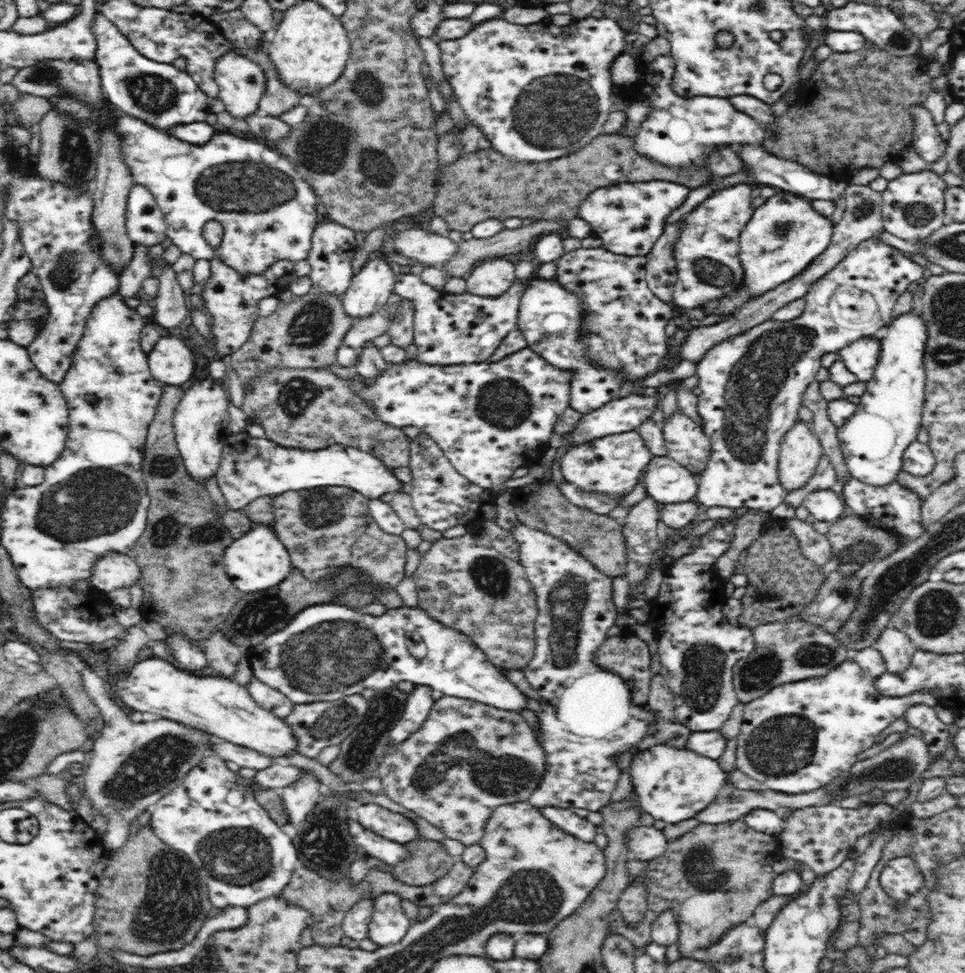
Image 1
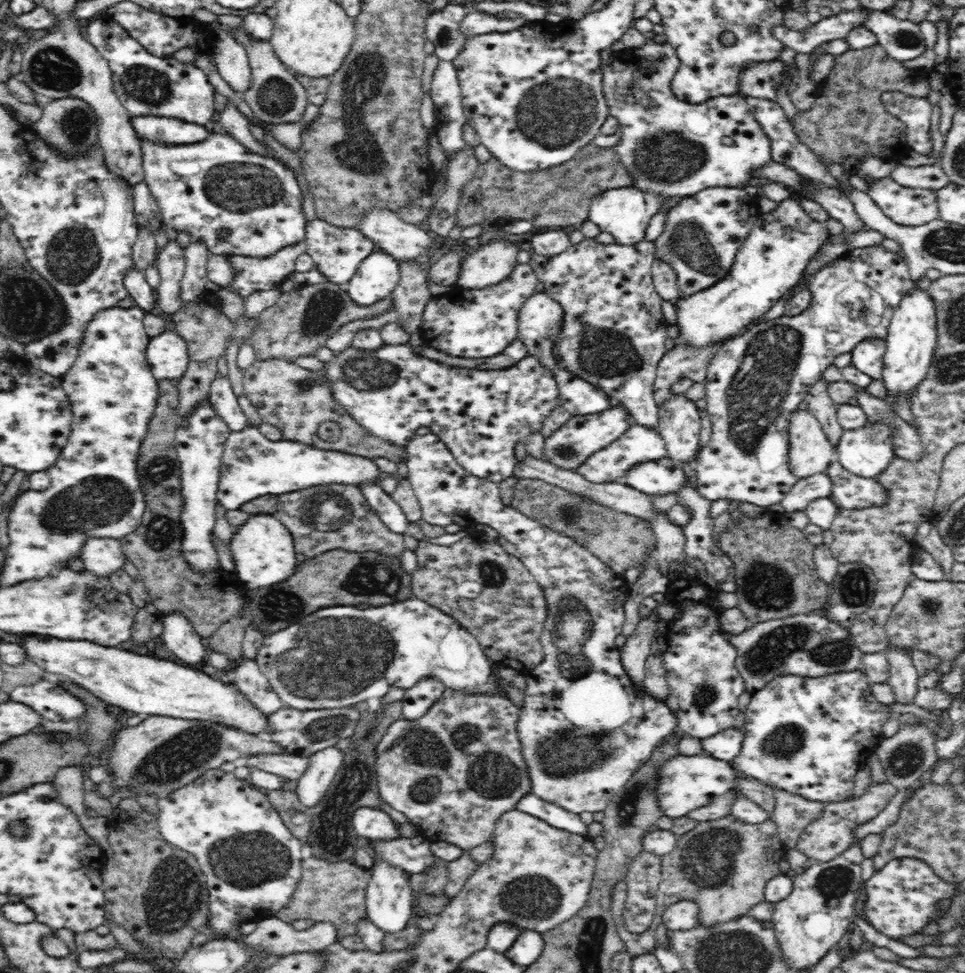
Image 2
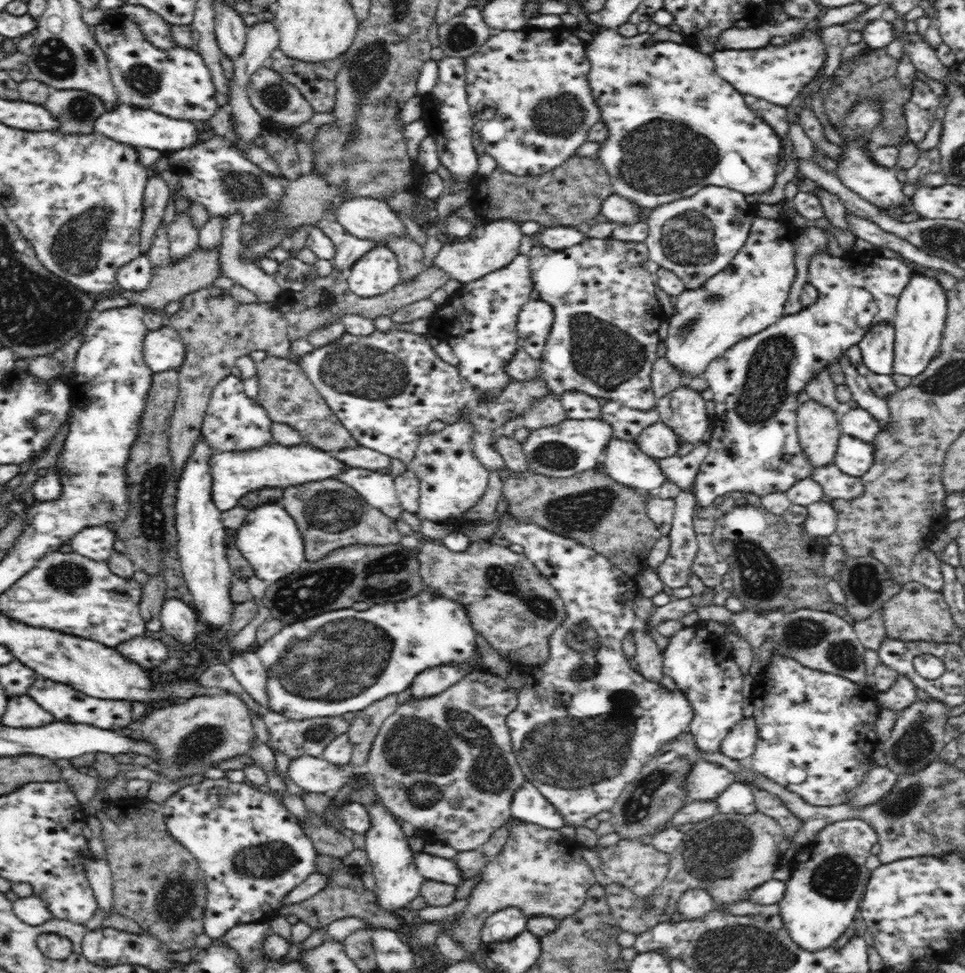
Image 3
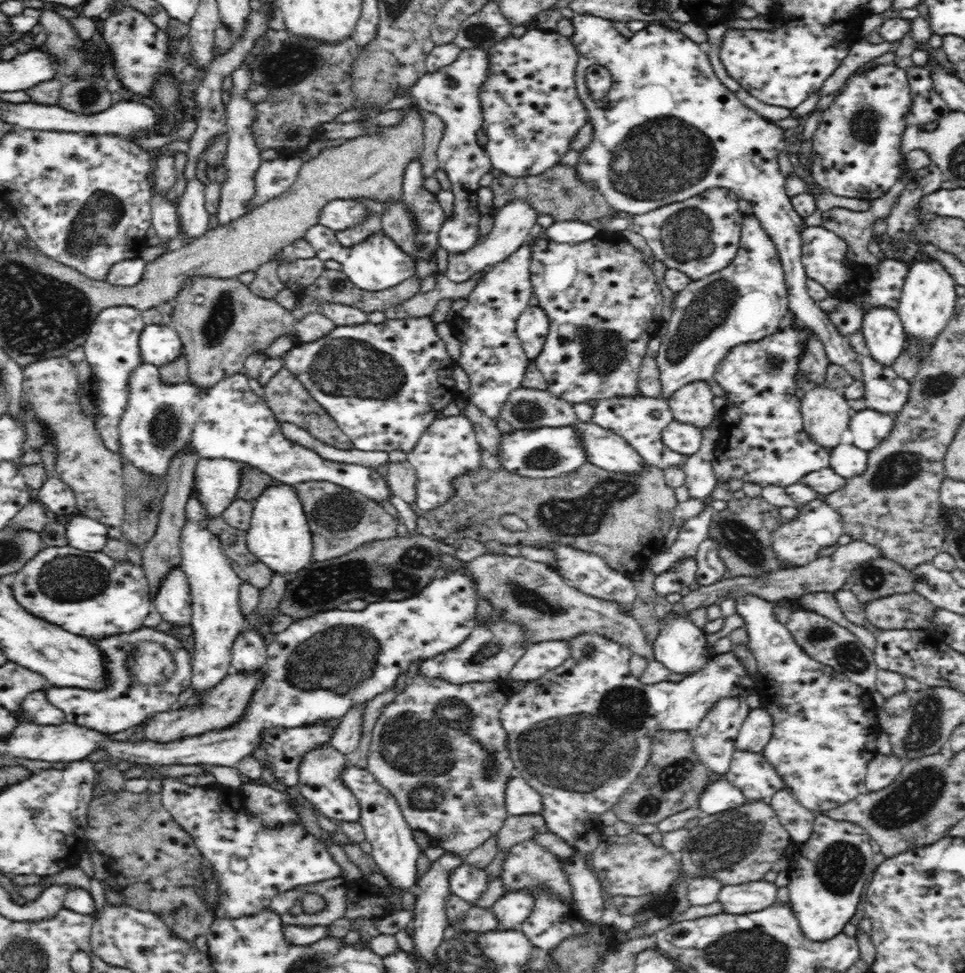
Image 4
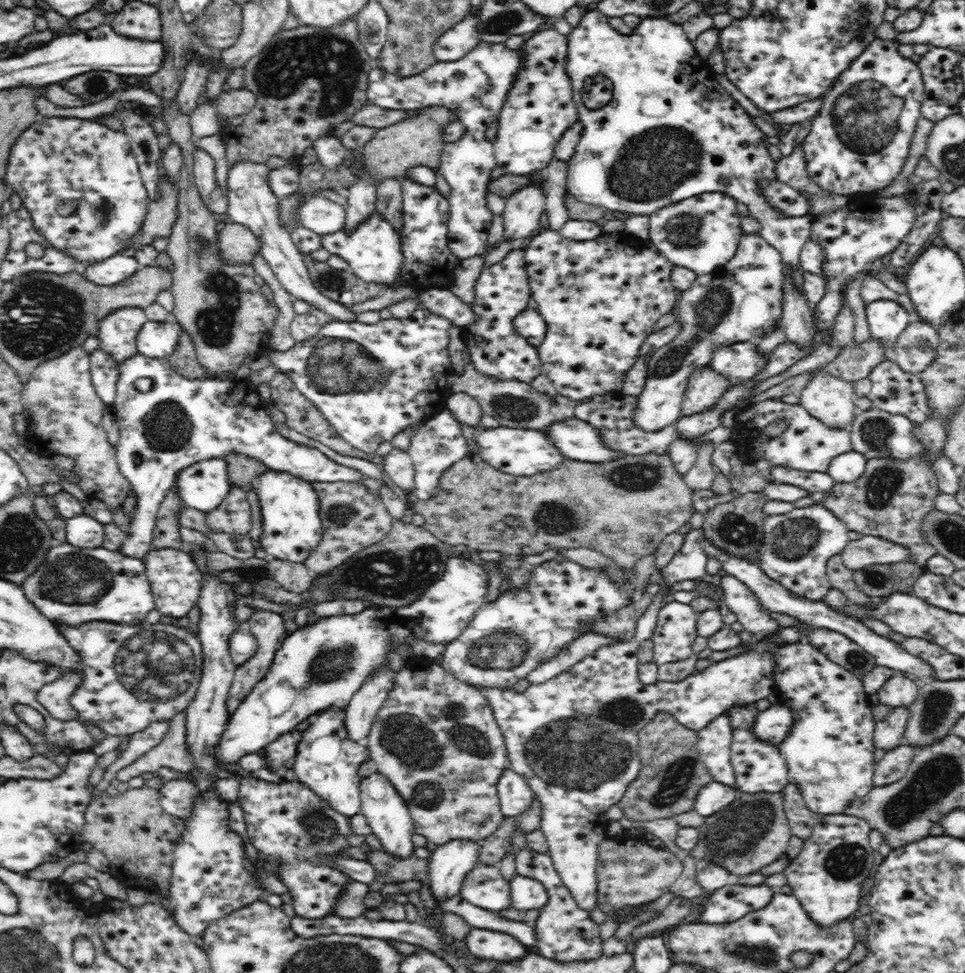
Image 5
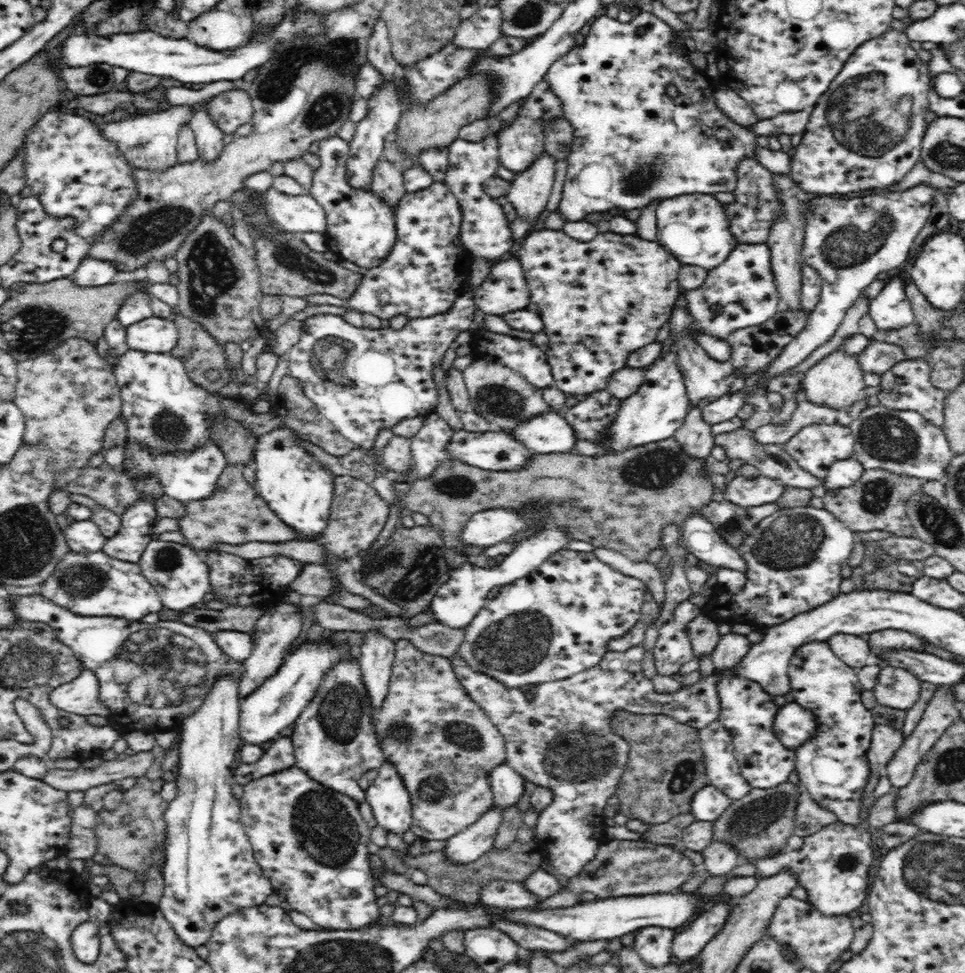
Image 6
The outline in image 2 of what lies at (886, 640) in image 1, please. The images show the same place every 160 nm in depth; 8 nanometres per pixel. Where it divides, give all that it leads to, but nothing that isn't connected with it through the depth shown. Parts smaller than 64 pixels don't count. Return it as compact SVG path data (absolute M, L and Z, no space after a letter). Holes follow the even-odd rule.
M894 645L888 646L884 654L890 665L887 683L894 691L895 702L912 704L918 690L918 671L911 655L904 648Z

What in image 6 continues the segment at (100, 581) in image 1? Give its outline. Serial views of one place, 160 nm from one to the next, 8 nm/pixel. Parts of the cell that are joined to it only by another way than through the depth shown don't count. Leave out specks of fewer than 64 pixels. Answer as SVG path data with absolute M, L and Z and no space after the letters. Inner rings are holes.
M91 518L83 521L71 520L63 533L70 550L74 552L96 552L107 541L98 525Z

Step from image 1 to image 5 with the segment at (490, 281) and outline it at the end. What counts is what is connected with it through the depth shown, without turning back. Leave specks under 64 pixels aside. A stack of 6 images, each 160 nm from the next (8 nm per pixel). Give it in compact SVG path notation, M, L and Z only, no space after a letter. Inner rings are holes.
M538 183L520 188L505 200L504 239L508 241L530 239L541 229L540 218L545 210L546 191ZM483 255L472 256L472 258L460 259L454 269L454 280L449 289L467 304L471 304L475 293L477 277L484 266Z

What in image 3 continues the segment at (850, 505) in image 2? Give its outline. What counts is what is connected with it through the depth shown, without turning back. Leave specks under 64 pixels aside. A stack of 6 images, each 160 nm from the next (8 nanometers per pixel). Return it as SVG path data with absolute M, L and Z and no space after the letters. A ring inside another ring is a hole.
M833 462L814 469L811 476L822 485L825 499L852 500L864 494L862 479L844 474Z

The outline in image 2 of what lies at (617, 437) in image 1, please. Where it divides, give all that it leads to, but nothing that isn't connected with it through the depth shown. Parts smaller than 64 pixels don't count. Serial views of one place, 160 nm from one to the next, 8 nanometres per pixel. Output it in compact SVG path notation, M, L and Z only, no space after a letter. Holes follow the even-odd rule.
M633 423L620 438L591 454L584 462L580 463L580 466L577 466L575 471L590 482L620 482L628 474L628 470L634 468L636 464L658 460L667 456L667 448L664 439L659 435L658 429L654 430Z

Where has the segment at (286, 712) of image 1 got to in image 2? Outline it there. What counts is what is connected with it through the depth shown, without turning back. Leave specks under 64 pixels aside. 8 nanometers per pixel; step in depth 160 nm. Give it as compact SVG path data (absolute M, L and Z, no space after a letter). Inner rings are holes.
M242 658L230 665L227 670L232 682L242 694L254 705L260 713L275 714L284 707L278 693L269 685L268 679L262 674L255 660Z

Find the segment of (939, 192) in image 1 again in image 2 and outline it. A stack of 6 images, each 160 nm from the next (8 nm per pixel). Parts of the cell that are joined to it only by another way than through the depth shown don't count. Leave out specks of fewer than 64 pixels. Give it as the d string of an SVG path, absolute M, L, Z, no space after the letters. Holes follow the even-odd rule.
M892 178L866 179L871 186L868 194L881 208L881 211L900 226L920 226L939 218L936 191L922 188L908 188L897 184Z

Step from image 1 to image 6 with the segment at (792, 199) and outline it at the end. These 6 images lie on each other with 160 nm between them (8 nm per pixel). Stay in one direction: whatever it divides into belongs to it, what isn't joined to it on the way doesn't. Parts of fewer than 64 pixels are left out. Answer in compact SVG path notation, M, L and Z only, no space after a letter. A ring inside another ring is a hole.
M766 243L738 244L728 258L708 272L702 286L684 292L690 316L711 337L726 340L734 330L753 327L770 320L778 311L781 298L770 267ZM674 349L658 357L645 370L643 386L628 398L621 400L614 422L608 424L608 430L604 432L604 445L608 447L608 452L604 452L604 455L666 440L680 428L691 408L691 402L677 358L678 353Z

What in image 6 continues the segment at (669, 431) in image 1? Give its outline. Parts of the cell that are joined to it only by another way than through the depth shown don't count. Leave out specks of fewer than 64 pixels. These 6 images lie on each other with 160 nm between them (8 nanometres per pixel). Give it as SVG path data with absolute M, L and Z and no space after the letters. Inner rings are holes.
M674 306L668 320L670 334L673 338L673 348L678 353L678 367L682 371L691 407L698 406L701 400L715 400L724 396L732 383L740 377L761 373L783 351L784 346L806 326L808 319L809 313L802 309L779 309L770 320L758 326L734 330L725 340L732 347L732 358L726 362L718 362L710 358L695 341L695 336L703 332L690 316L689 310Z

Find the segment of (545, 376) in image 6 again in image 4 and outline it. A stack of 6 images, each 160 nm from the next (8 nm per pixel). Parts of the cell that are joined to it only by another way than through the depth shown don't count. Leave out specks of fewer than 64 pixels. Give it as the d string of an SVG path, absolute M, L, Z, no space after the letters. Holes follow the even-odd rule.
M527 243L489 268L465 298L459 313L450 320L451 331L460 341L457 363L470 378L466 399L494 420L502 418L500 408L509 394L522 387L530 360L516 332L518 317L529 307L533 295L530 260L531 246Z

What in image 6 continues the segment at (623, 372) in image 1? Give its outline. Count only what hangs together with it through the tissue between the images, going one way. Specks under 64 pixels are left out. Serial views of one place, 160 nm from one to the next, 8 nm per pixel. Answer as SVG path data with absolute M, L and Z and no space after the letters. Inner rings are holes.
M543 228L526 235L514 253L524 269L531 301L538 305L543 320L549 346L545 353L555 387L568 396L581 398L605 390L612 372L626 367L632 351L656 340L658 330L669 320L670 312L683 292L677 279L683 264L660 243L637 235L609 231L599 233L590 242L577 242L562 230Z

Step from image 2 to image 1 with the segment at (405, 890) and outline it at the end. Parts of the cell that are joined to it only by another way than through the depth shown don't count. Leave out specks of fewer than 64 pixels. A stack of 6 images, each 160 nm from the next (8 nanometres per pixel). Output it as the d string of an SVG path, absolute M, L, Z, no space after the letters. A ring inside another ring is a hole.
M382 892L374 897L374 912L367 937L378 946L398 944L408 932L412 920L403 911L401 900L394 892Z

